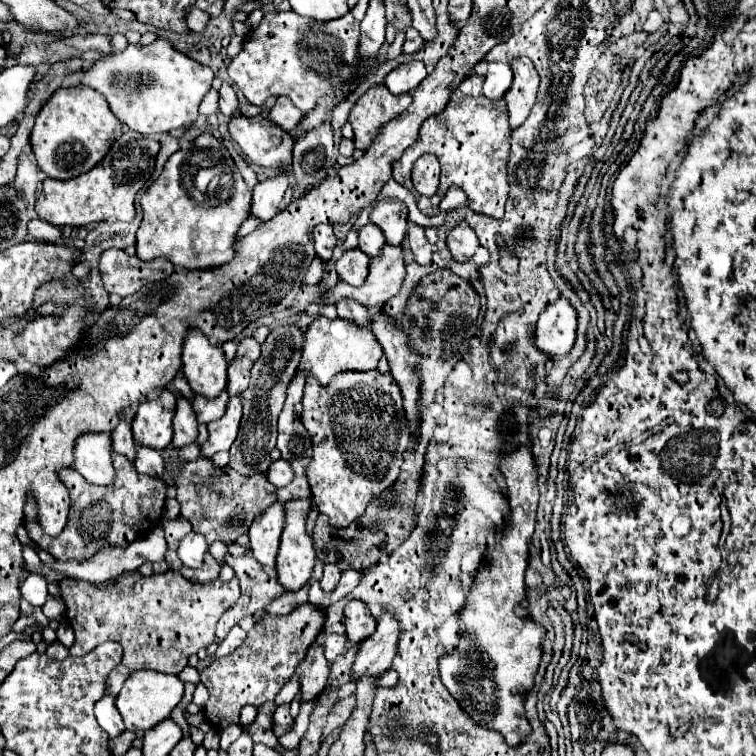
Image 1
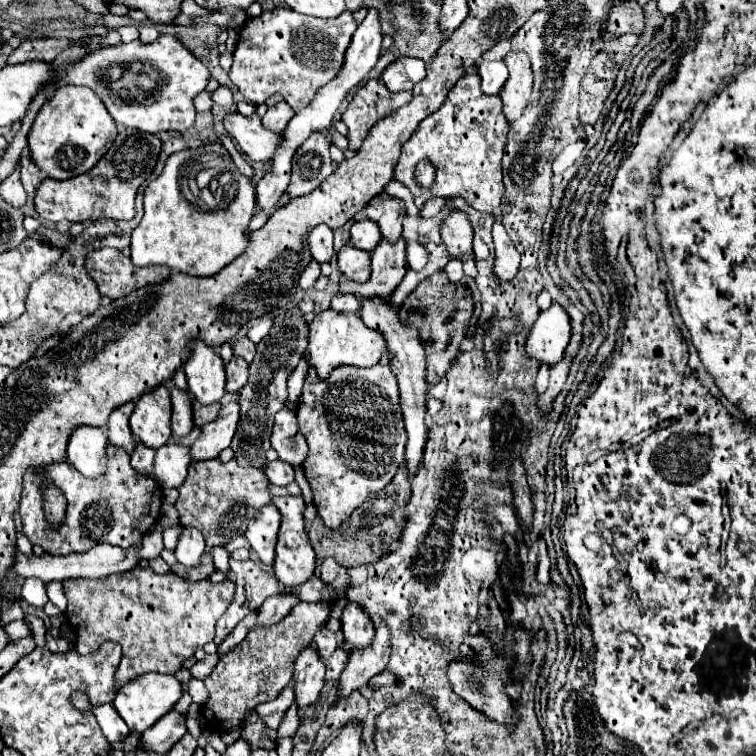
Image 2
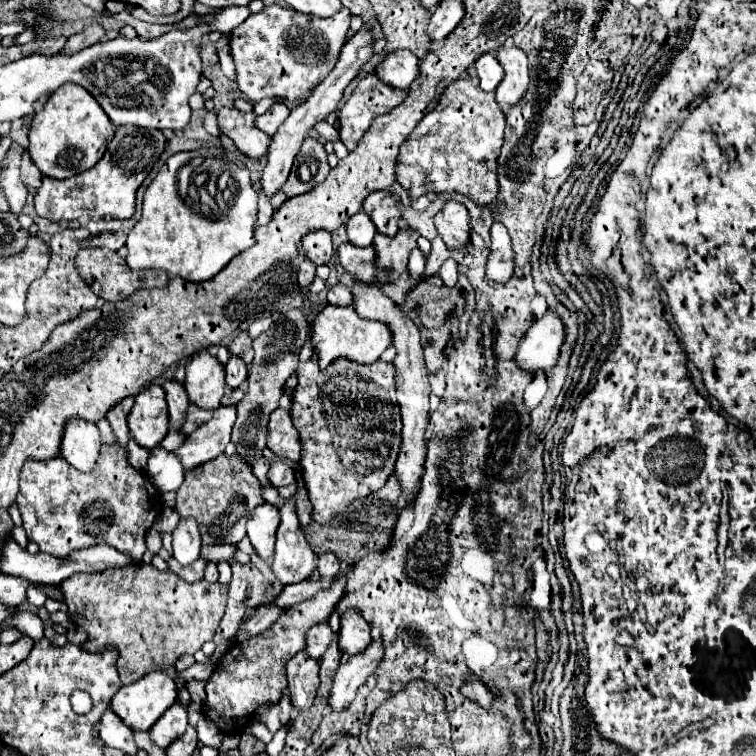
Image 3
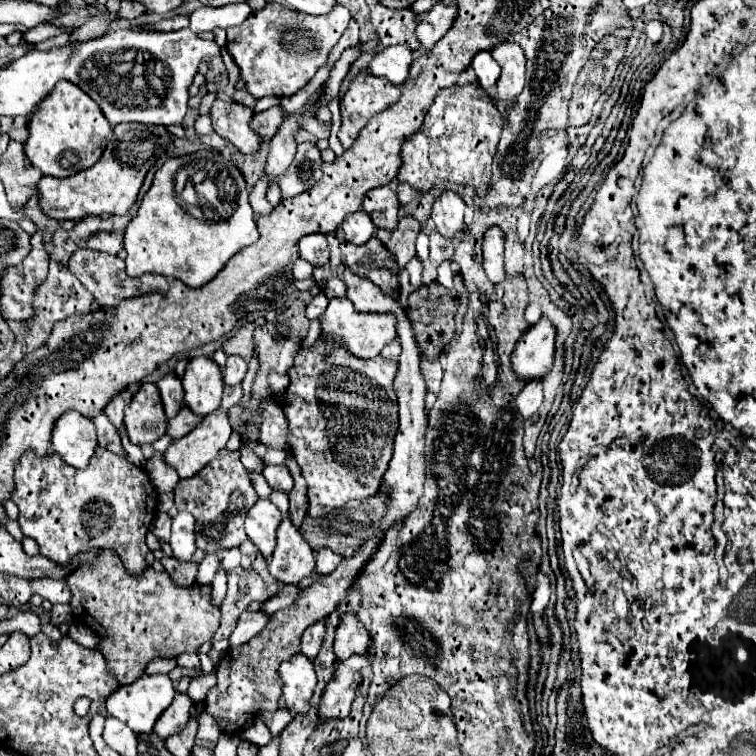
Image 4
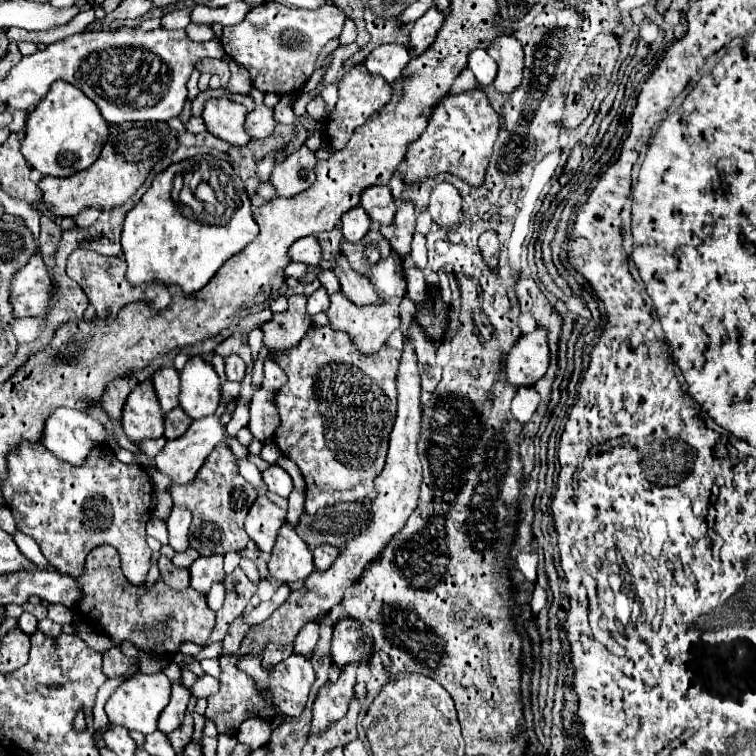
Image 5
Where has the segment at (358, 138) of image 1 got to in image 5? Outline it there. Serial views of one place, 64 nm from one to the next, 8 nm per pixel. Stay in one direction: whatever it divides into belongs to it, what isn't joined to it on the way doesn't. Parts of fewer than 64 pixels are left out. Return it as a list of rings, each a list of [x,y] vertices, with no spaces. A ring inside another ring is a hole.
[[[362,64],[352,66],[354,70],[350,70],[348,74],[344,74],[338,82],[338,102],[334,106],[332,112],[328,112],[322,132],[324,138],[328,138],[328,144],[332,150],[344,148],[344,144],[350,140],[354,128],[362,126],[376,110],[380,110],[392,96],[392,86],[382,78],[382,76],[372,76],[370,72],[366,72],[366,68]]]

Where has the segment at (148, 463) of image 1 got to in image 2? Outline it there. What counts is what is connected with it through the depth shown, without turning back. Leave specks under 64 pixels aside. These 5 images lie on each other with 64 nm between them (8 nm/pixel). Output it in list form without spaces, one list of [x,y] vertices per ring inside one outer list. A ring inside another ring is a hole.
[[[136,444],[136,448],[130,454],[132,466],[144,474],[152,474],[152,460],[154,460],[154,450],[146,448],[144,444]]]

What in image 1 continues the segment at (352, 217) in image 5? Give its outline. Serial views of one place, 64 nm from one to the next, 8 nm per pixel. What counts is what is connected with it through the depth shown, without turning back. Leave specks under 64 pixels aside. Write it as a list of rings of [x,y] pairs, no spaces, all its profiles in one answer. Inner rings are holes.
[[[368,222],[366,226],[362,226],[358,230],[358,248],[362,252],[366,252],[370,258],[372,256],[378,256],[380,254],[380,248],[384,246],[384,234],[380,232],[380,228],[372,222]]]

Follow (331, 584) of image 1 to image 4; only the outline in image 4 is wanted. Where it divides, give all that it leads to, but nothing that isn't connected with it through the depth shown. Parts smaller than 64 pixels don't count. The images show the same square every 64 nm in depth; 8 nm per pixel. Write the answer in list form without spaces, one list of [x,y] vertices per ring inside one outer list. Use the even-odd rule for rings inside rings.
[[[320,548],[316,552],[316,572],[330,574],[330,572],[334,572],[336,564],[340,564],[340,560],[342,560],[342,556],[334,554],[330,548]]]

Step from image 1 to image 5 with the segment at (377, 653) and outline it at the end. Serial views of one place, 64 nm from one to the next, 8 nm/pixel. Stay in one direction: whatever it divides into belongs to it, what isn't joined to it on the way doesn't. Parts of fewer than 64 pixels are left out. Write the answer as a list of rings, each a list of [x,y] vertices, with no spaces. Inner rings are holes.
[[[350,664],[340,672],[338,682],[326,684],[320,688],[314,704],[312,704],[312,722],[310,722],[310,734],[324,734],[330,724],[344,718],[348,712],[348,704],[354,696],[354,684],[356,684],[356,668],[358,664]]]

